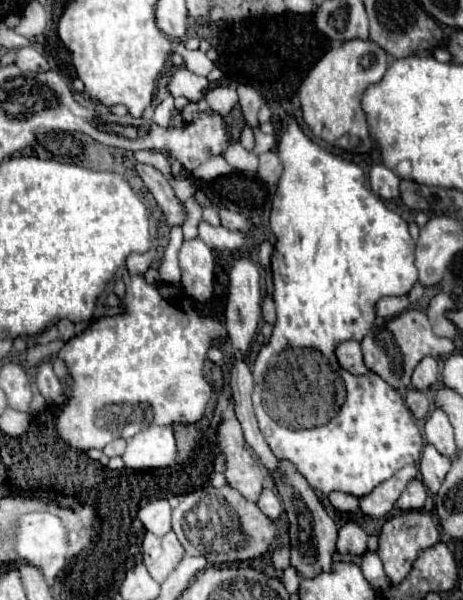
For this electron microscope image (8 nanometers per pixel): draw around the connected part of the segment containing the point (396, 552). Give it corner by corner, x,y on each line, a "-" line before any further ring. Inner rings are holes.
411,510
411,512
401,512
401,514
395,514
393,518
389,518
381,532
379,532
379,558
383,560
383,566
385,566
385,572
387,576
391,578
393,584
399,584
411,570
411,564
415,562
415,558
429,546
437,544
439,542
439,530
437,526
433,524
431,516
423,510

